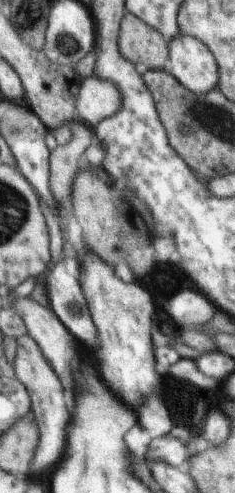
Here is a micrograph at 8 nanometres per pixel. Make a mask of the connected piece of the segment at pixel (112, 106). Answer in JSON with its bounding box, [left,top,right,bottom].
[78,74,122,128]

